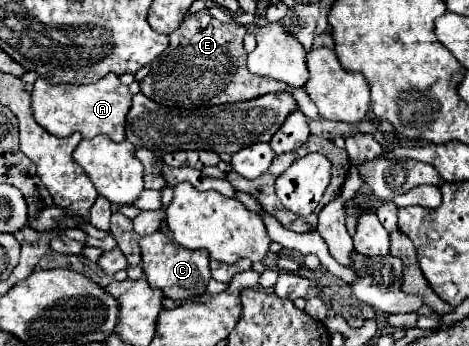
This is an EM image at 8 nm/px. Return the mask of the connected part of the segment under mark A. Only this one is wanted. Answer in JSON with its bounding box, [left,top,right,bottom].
[31,74,131,142]

